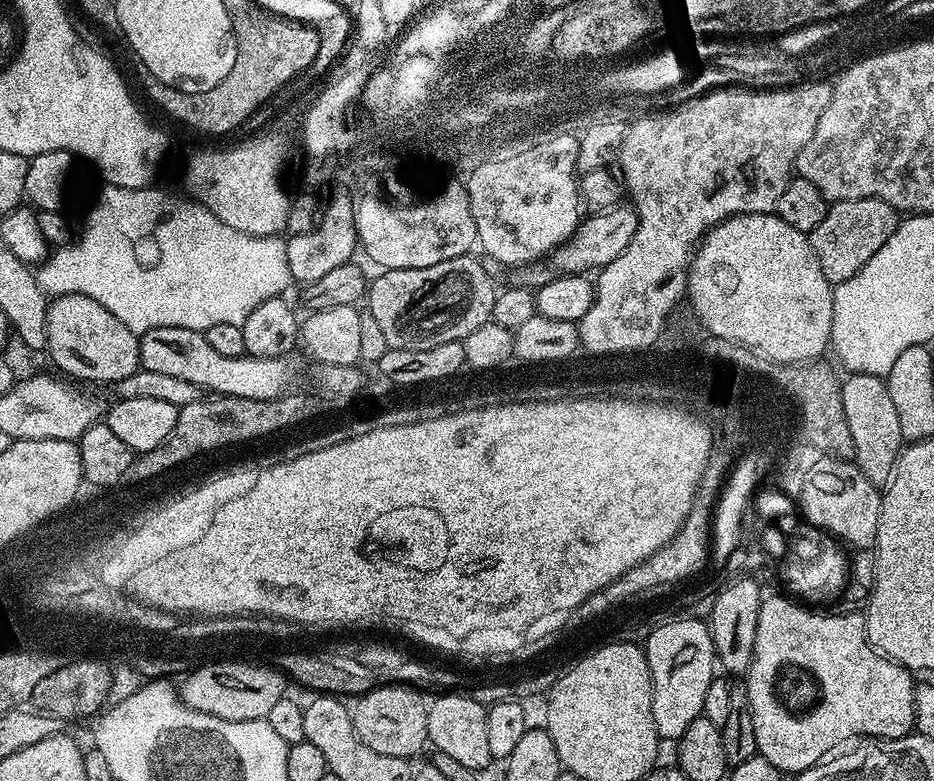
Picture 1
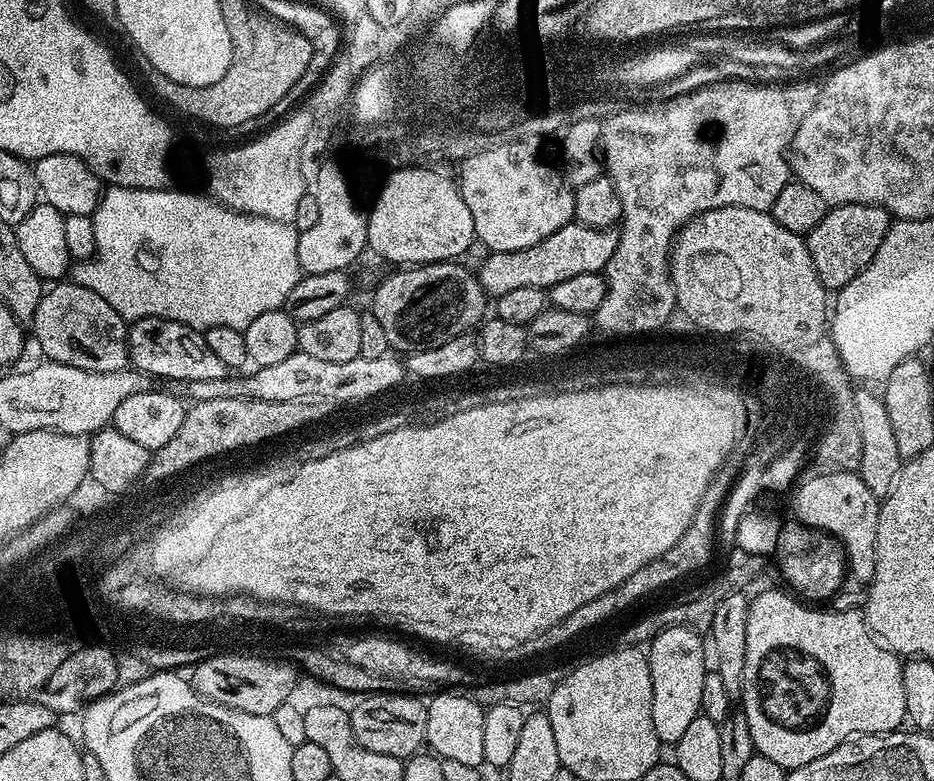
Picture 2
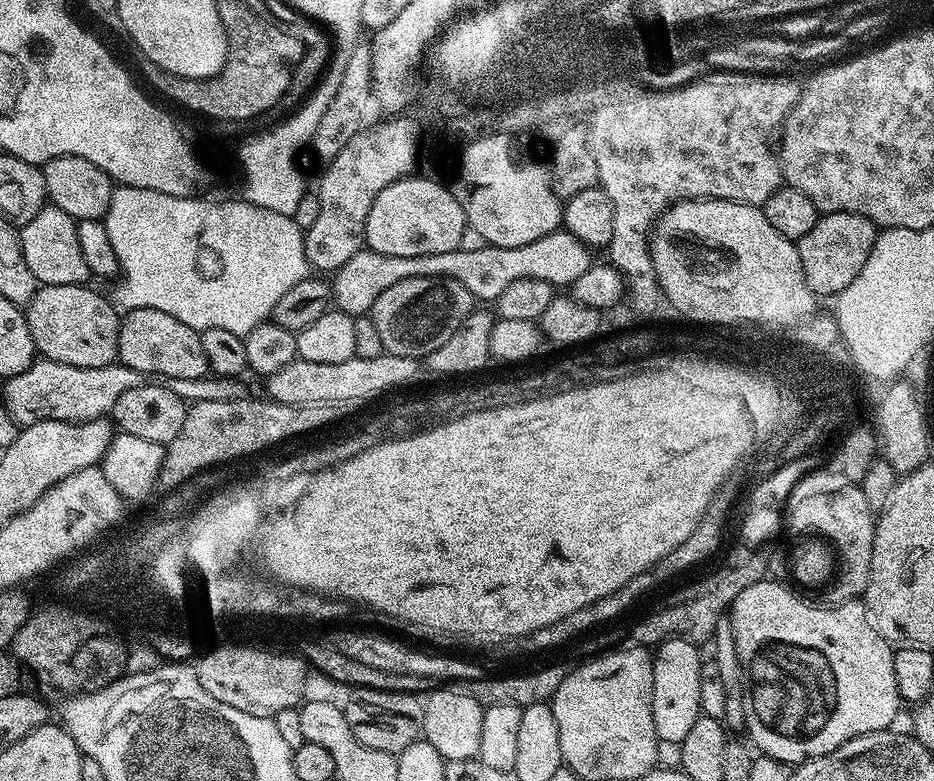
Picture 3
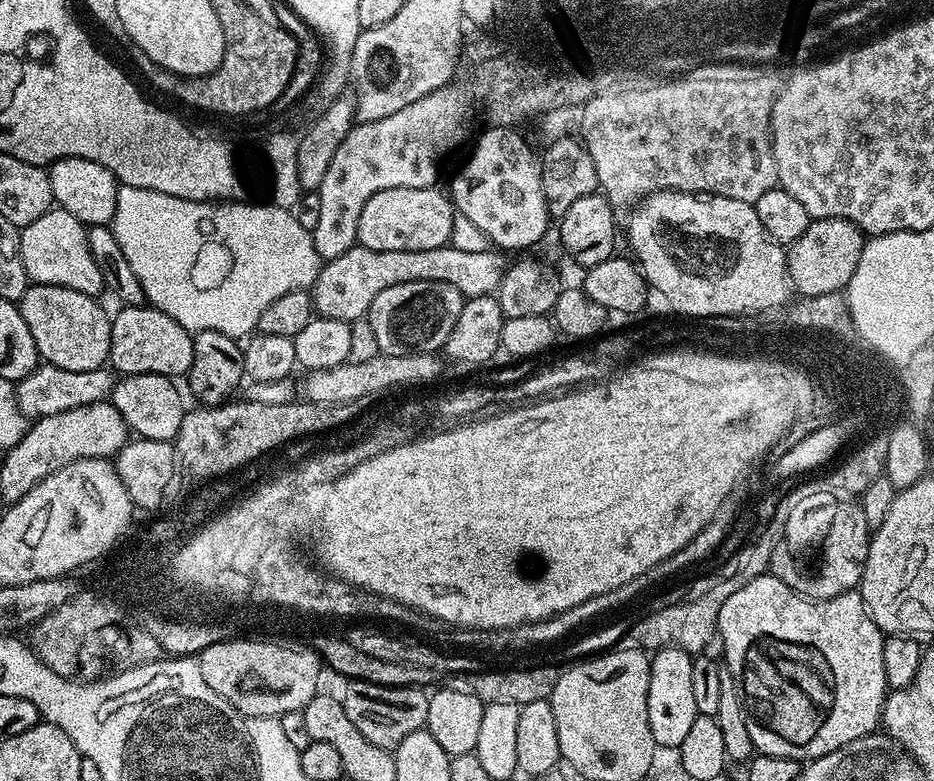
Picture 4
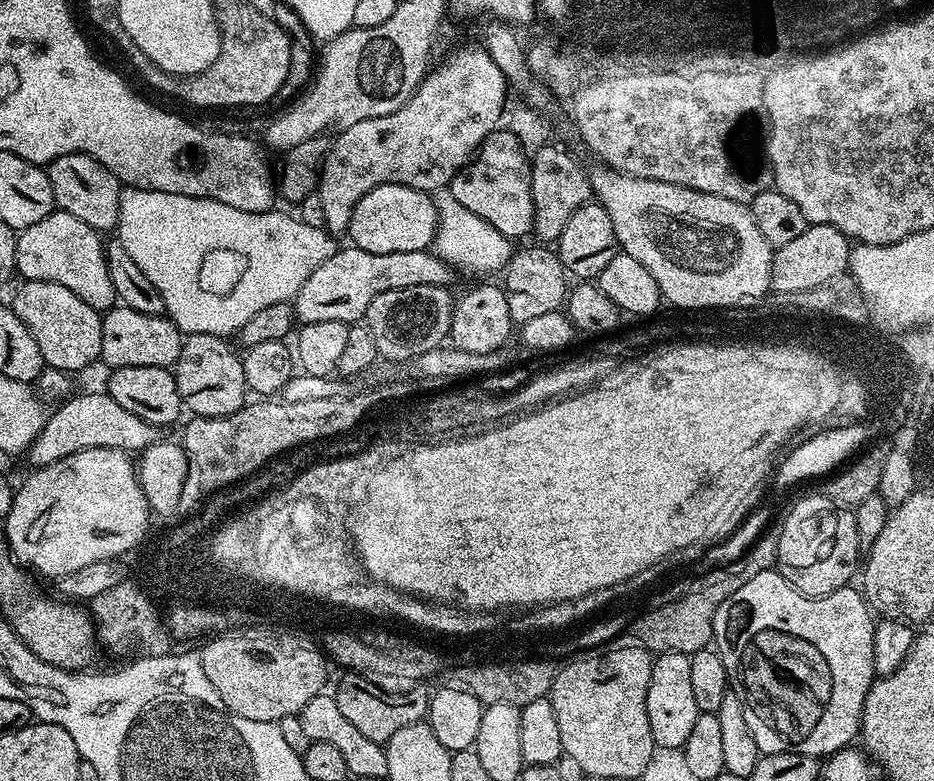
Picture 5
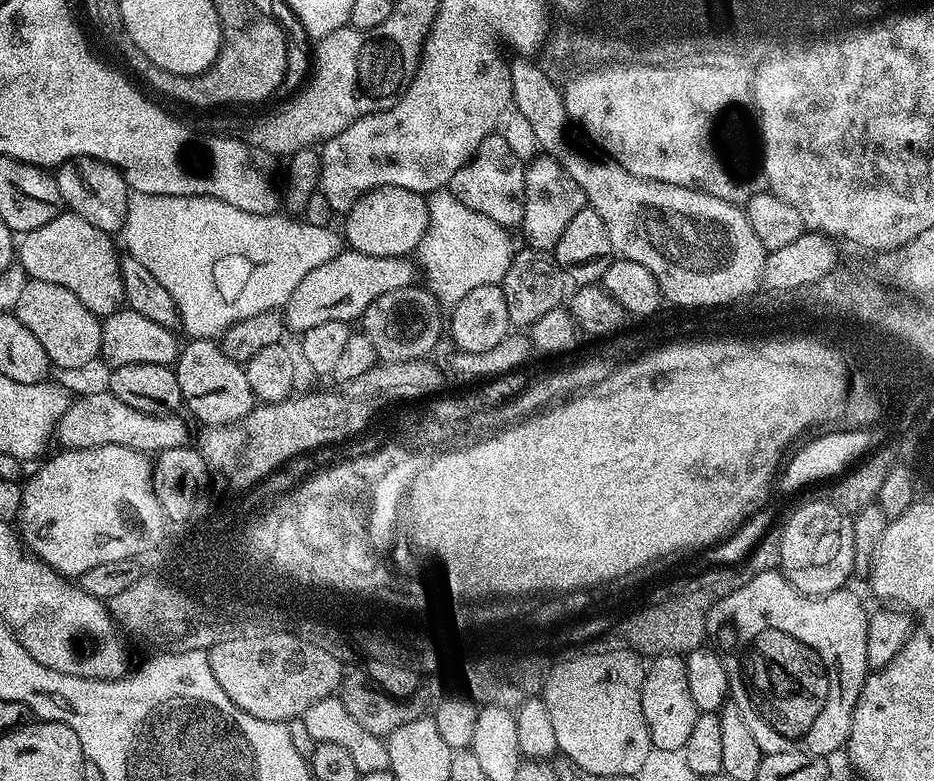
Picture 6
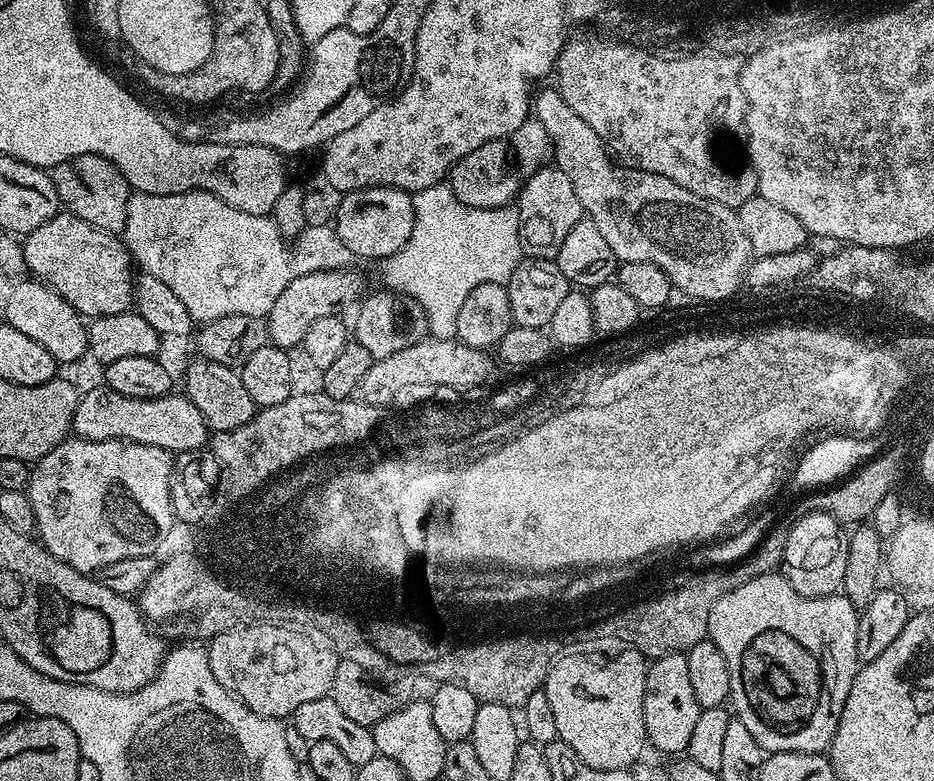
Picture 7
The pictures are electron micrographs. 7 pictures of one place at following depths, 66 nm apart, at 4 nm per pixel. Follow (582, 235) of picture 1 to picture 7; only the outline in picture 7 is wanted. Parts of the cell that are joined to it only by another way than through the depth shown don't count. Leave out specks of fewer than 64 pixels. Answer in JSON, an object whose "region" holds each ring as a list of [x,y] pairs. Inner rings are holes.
{"region":[[[335,268],[329,272],[302,274],[290,281],[268,311],[266,319],[269,341],[278,348],[292,350],[295,344],[296,347],[303,345],[306,330],[310,330],[310,325],[317,318],[339,316],[345,311],[343,308],[351,309],[366,292],[363,278],[352,271],[348,268]]]}

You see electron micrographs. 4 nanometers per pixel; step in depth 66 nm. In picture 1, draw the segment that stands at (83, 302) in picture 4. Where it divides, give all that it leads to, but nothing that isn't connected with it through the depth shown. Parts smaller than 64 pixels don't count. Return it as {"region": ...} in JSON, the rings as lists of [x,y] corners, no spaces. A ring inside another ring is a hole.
{"region":[[[86,294],[55,297],[49,303],[46,322],[46,356],[65,372],[60,371],[65,377],[73,381],[93,380],[96,384],[113,386],[120,379],[128,378],[141,369],[140,336],[130,331],[118,318],[114,318],[114,314],[110,314],[102,302],[94,302],[94,298]]]}

